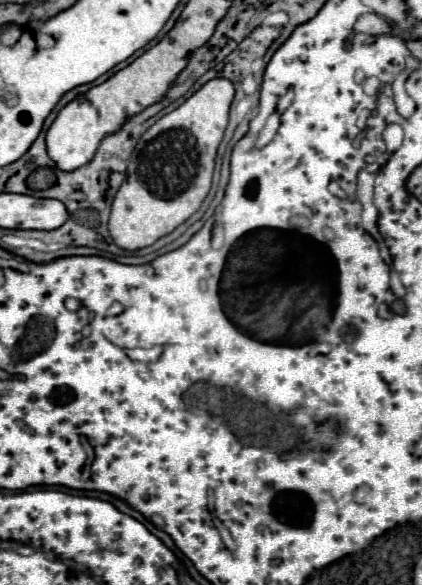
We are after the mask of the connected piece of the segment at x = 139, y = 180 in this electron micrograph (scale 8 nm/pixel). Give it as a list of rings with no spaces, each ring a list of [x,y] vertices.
[[[208,80],[208,84],[204,84],[198,92],[194,92],[182,106],[156,120],[146,130],[146,134],[142,134],[128,162],[128,176],[120,186],[120,192],[116,194],[116,200],[112,202],[112,210],[110,210],[108,230],[116,246],[124,250],[138,250],[150,246],[158,238],[178,228],[200,208],[202,200],[210,192],[214,158],[228,124],[228,110],[232,98],[234,98],[234,84],[230,80]]]

